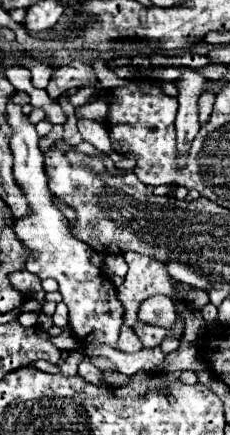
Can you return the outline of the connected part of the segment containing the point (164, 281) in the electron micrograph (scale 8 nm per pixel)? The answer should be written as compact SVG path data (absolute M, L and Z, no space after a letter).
M124 253L124 259L130 269L124 283L118 287L118 299L124 305L124 323L130 327L130 321L138 319L136 313L140 301L154 295L154 291L172 297L175 289L167 269L160 261L138 253Z

